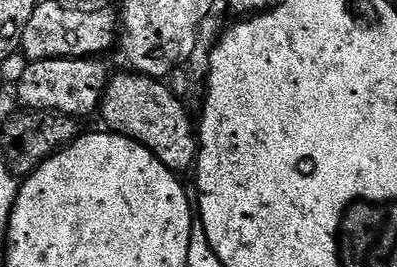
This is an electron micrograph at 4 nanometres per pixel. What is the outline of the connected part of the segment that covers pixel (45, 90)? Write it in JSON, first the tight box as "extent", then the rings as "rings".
{"extent":[16,57,107,120],"rings":[[[97,57],[45,58],[28,62],[24,76],[16,85],[16,91],[27,111],[47,110],[85,120],[89,114],[99,113],[107,81],[106,66]]]}

